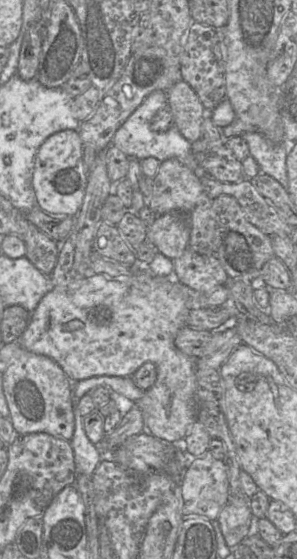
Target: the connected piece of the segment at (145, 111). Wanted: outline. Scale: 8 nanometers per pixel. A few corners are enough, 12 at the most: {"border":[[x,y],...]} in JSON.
{"border":[[153,91],[117,130],[112,145],[130,159],[174,158],[207,175],[176,125],[163,133],[152,118],[167,105]]}

